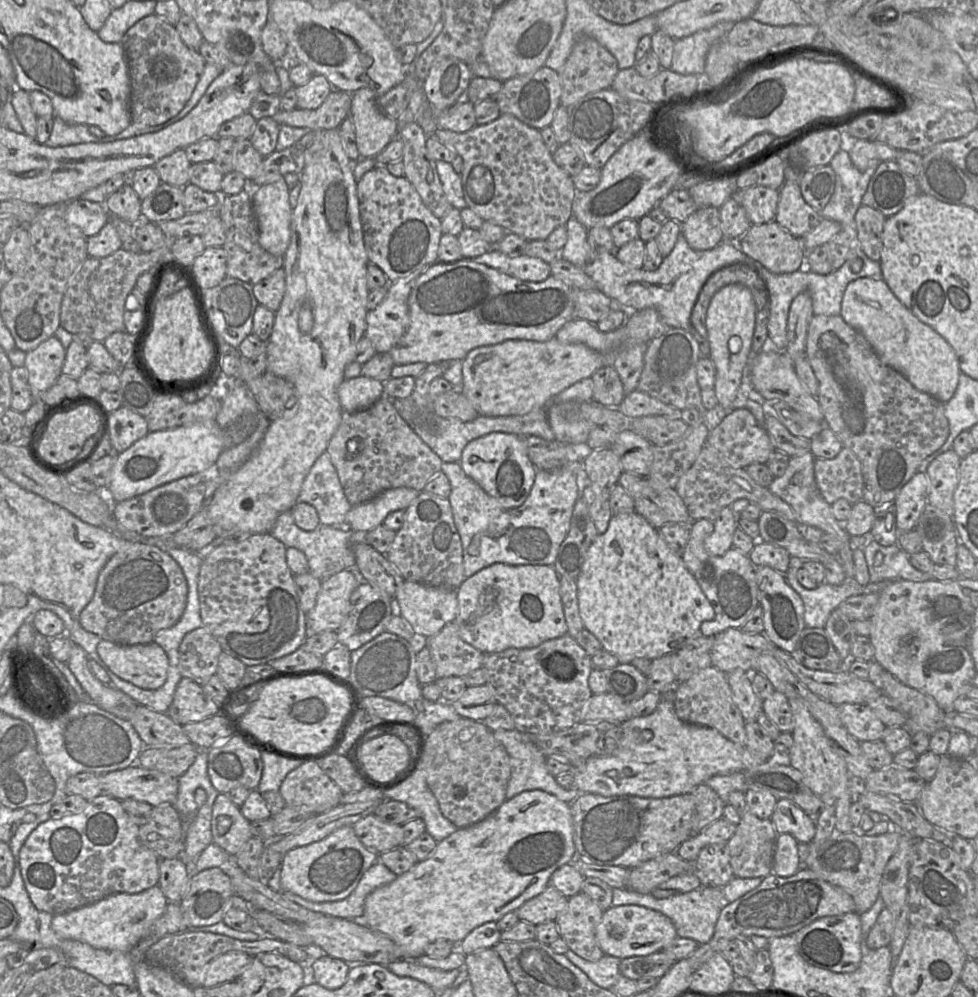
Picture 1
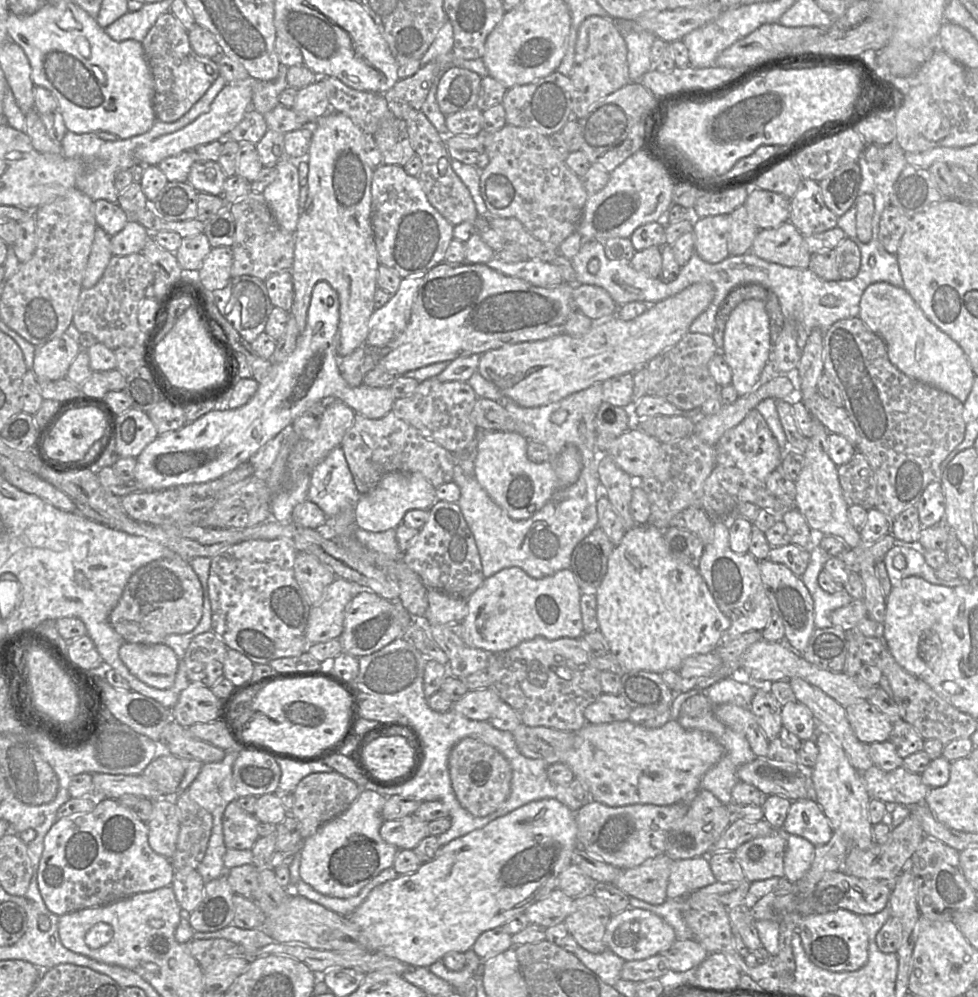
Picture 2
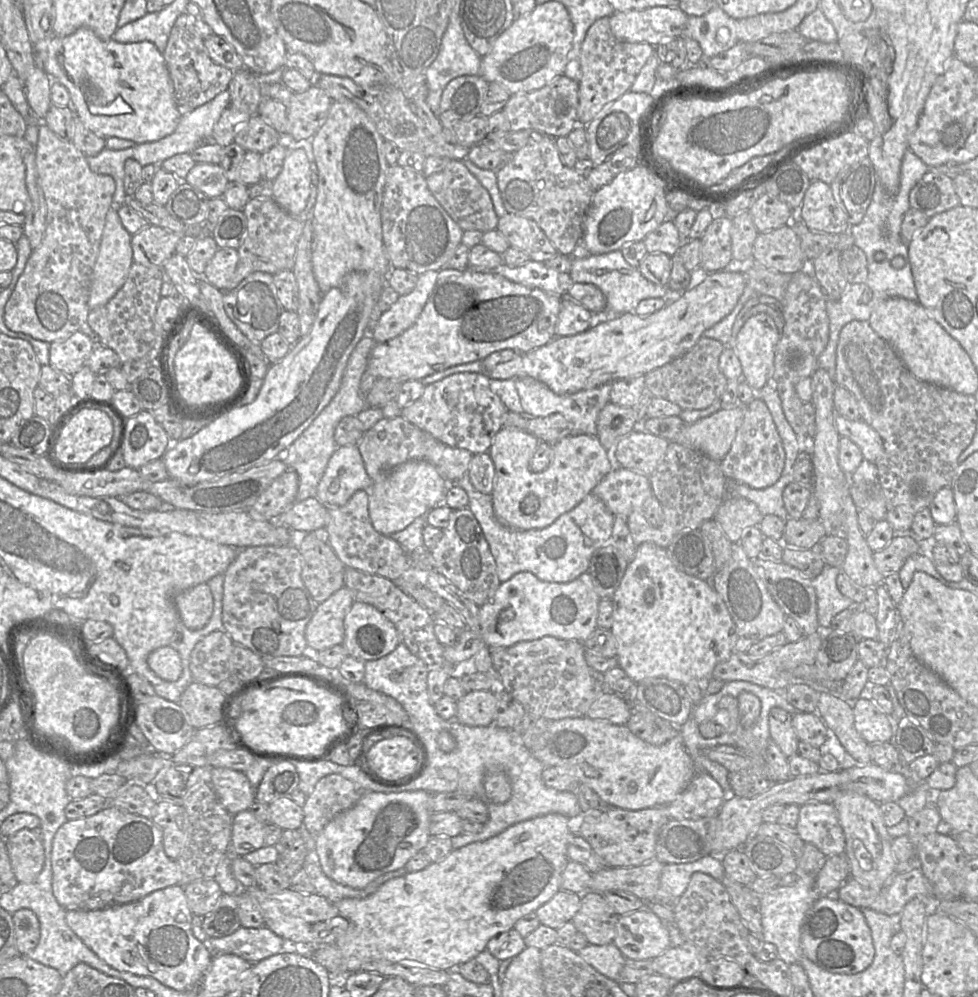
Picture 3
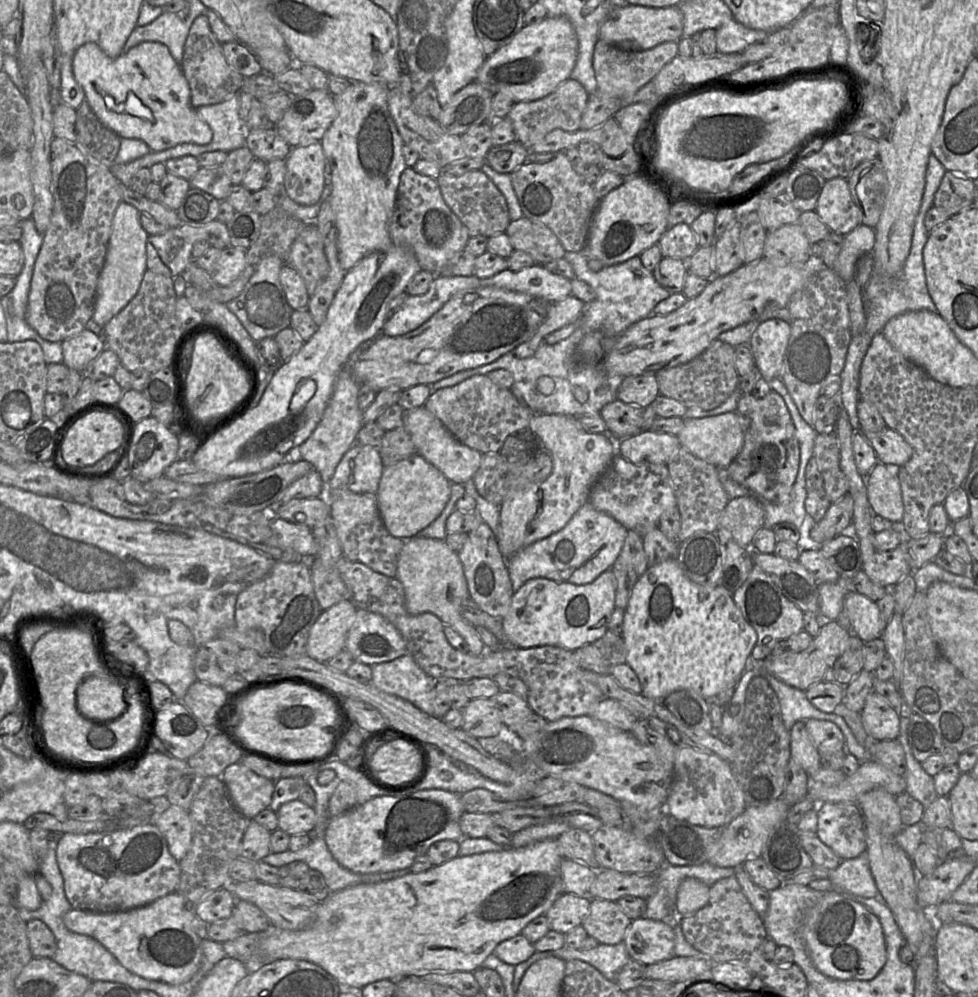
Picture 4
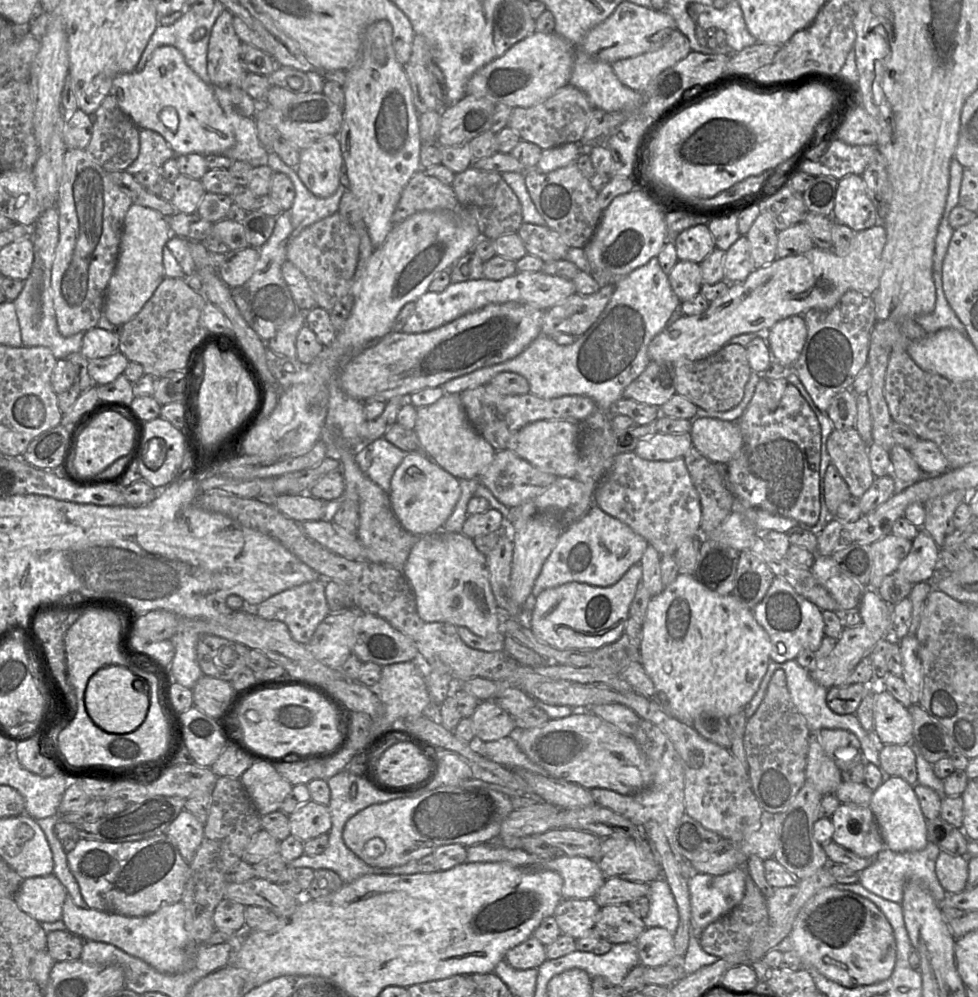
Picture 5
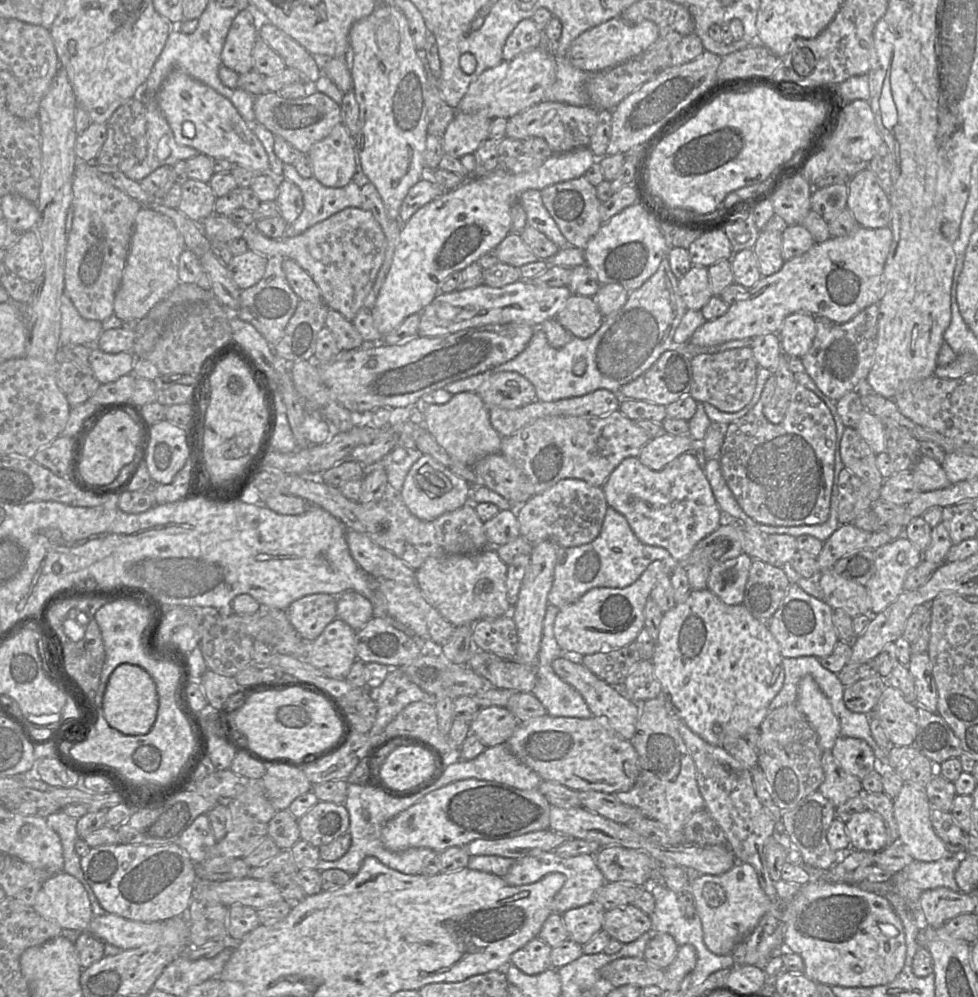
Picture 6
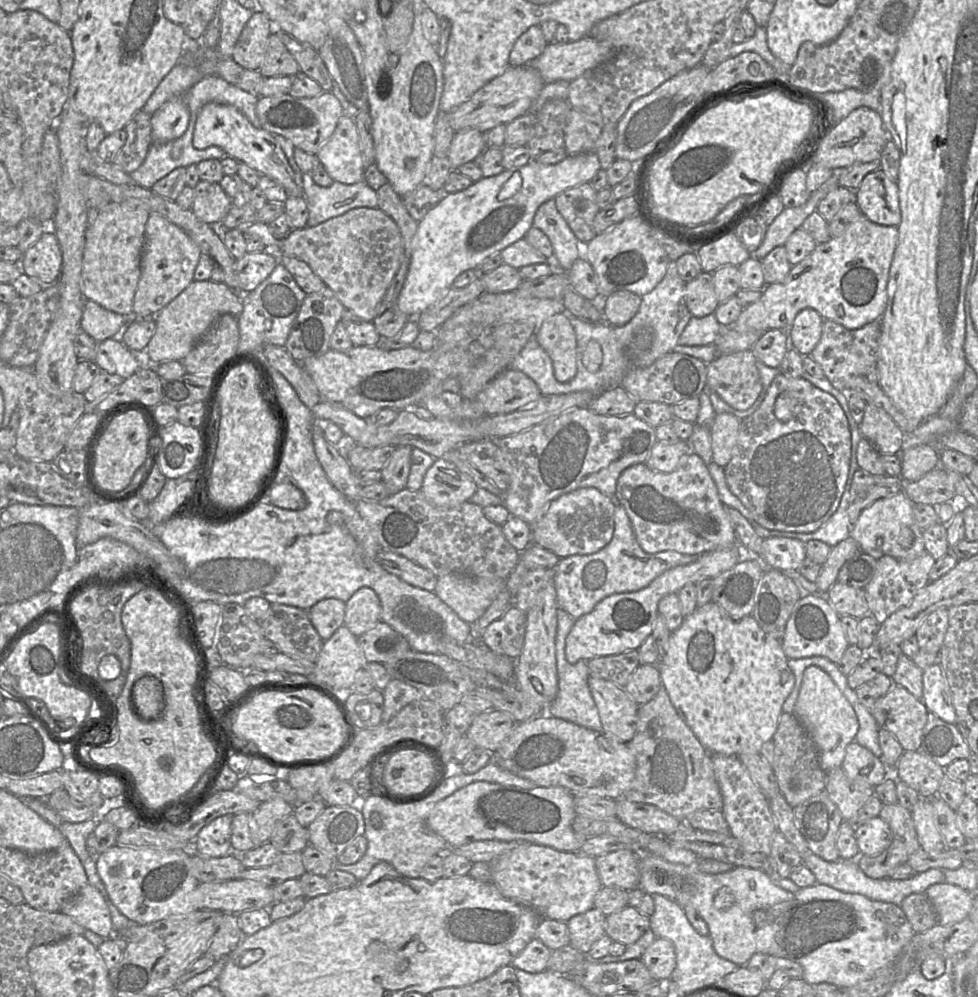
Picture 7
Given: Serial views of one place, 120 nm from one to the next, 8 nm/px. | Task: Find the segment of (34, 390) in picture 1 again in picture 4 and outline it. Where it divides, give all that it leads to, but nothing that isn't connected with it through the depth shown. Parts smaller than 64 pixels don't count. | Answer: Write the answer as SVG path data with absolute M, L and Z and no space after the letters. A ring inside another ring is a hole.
M84 329L62 343L63 361L69 369L83 372L85 367L101 352L106 349L106 344L94 332Z

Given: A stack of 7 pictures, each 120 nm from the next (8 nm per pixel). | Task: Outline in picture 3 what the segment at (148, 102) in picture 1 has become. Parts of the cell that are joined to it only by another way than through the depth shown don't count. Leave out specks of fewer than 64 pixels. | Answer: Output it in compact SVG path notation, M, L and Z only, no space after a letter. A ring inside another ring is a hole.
M184 13L180 15L169 34L165 49L162 51L174 87L174 98L182 114L189 113L209 102L219 93L228 90L234 71L215 63L204 46L204 37L195 29L196 17Z

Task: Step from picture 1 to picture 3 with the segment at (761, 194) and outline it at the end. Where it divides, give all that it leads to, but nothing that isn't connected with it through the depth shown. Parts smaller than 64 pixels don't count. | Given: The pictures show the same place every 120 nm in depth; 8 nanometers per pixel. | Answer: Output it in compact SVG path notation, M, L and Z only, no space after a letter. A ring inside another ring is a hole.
M765 193L753 203L749 212L758 232L764 233L789 225L793 209L786 202Z

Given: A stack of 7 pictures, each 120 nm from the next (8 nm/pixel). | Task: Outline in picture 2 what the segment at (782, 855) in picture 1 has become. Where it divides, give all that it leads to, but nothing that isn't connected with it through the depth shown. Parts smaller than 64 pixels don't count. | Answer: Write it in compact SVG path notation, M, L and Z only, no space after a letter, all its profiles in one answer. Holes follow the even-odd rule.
M787 836L784 855L784 878L795 884L811 867L816 847L800 836Z

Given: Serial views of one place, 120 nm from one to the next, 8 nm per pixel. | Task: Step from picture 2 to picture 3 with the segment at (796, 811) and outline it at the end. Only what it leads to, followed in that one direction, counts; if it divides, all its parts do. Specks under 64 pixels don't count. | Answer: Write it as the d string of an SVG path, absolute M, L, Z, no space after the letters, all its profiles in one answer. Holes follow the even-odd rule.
M809 802L800 806L795 831L805 843L816 846L825 857L845 853L845 835L832 803Z

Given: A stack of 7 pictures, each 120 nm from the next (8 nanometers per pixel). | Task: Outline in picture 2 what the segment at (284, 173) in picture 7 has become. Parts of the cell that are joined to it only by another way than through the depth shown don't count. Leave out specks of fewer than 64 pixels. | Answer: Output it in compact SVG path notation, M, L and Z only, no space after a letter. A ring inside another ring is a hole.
M48 2L30 15L10 12L6 27L9 39L17 43L29 59L34 85L48 89L55 96L67 130L78 134L105 131L128 139L153 127L157 120L153 110L154 80L141 42L114 41L94 18L72 2Z

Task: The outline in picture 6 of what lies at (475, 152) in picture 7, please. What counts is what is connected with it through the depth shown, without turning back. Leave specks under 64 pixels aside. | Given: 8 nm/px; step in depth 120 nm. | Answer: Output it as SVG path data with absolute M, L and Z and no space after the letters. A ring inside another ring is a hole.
M457 111L442 136L444 152L458 159L473 154L488 139L490 122L484 115Z

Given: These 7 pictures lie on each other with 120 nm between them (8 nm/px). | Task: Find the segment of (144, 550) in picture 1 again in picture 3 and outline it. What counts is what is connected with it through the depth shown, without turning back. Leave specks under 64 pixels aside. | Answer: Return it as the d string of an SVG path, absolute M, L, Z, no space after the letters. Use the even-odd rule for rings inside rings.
M201 583L179 593L175 606L182 623L192 630L204 627L213 613L213 596L207 583Z

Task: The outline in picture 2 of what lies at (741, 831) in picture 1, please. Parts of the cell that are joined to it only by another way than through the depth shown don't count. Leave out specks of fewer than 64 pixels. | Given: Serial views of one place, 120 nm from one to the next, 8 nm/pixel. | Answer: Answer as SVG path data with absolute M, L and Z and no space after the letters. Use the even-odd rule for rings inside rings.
M776 829L771 835L747 841L734 851L745 880L752 883L784 877L786 838Z

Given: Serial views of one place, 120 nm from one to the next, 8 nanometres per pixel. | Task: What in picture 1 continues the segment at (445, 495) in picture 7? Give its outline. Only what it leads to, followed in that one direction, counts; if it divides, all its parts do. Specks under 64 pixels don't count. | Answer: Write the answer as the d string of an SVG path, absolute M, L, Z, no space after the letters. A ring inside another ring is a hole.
M409 487L387 489L371 500L353 506L346 514L345 528L368 532L382 525L389 513L405 510L419 493L420 491Z

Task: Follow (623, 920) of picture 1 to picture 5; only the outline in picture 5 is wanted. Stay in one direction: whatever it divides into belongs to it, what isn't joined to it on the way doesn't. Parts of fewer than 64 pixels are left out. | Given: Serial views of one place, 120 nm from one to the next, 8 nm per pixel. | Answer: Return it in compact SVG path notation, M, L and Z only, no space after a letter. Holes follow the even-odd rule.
M649 927L635 941L639 964L659 967L674 961L674 933L662 927Z

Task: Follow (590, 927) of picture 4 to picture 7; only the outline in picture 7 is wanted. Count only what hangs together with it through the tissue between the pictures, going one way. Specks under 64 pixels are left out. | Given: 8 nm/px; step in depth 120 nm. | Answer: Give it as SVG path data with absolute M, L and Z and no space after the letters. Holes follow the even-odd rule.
M630 905L606 916L605 934L626 946L637 942L649 928L650 917Z

